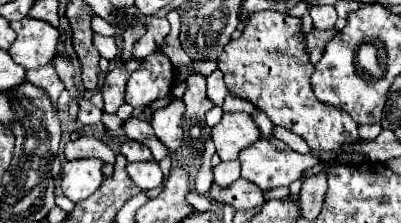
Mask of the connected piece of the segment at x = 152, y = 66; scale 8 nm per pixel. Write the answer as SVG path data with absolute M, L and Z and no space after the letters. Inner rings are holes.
M155 52L129 78L125 102L131 104L133 108L143 108L153 100L171 94L173 82L175 82L175 72L169 58L161 52Z

